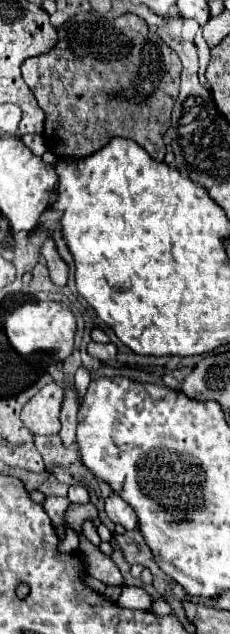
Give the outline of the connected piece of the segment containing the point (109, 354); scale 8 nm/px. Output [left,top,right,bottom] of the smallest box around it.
[87,342,117,362]

